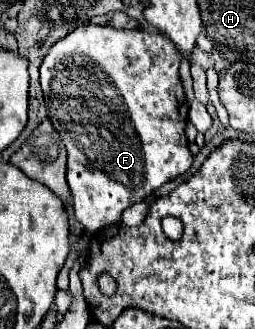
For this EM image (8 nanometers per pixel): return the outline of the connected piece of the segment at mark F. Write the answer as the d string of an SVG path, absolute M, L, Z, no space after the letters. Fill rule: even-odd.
M97 24L77 26L63 40L55 42L55 46L51 46L47 56L43 58L43 64L41 64L41 90L43 90L45 106L47 106L47 112L49 112L47 116L53 122L55 130L61 134L61 140L63 140L63 144L67 148L67 154L69 154L69 160L67 160L67 184L69 184L71 198L73 198L73 210L75 210L77 220L85 226L87 234L93 236L99 230L117 224L119 216L121 216L121 212L125 208L141 202L153 190L157 190L165 182L173 180L175 176L183 174L193 164L193 154L187 148L187 136L185 136L185 124L187 124L189 106L187 106L187 100L185 100L185 94L183 94L183 88L181 88L181 80L179 80L179 62L181 62L179 50L175 48L175 44L171 40L167 40L161 34L149 34L145 30L117 30L113 26L97 26ZM125 116L129 118L135 134L129 134L129 126L125 126Z

